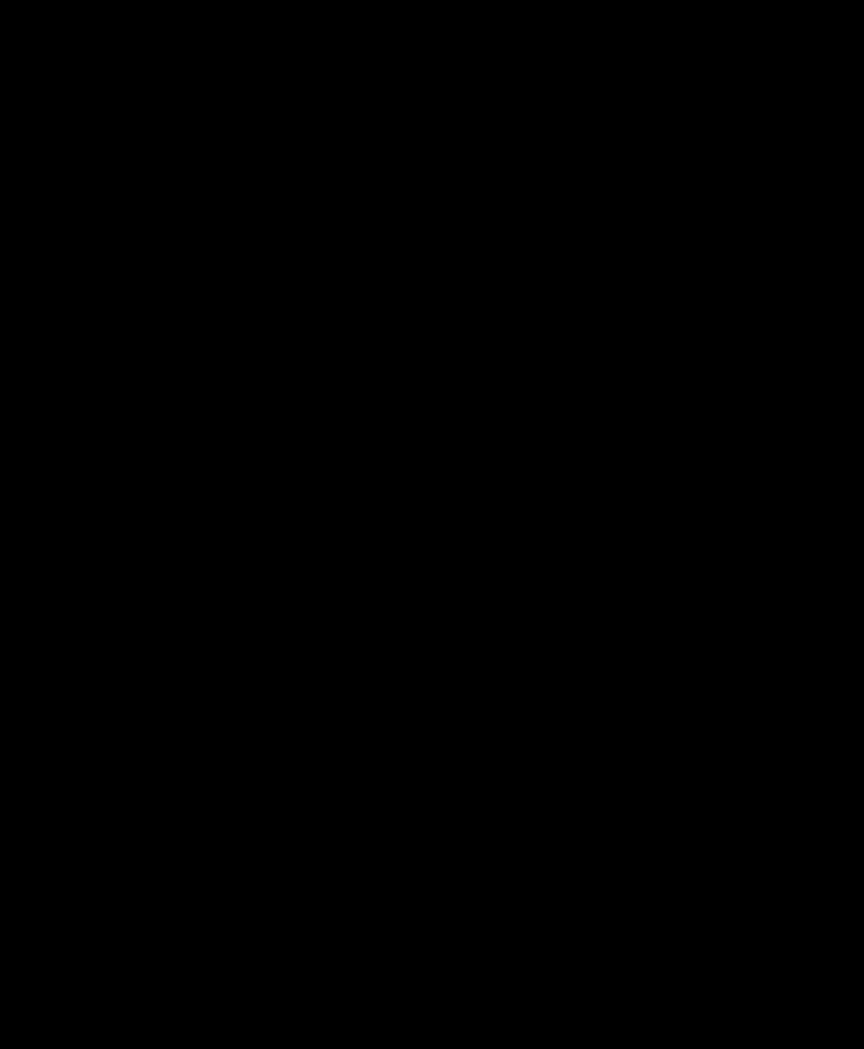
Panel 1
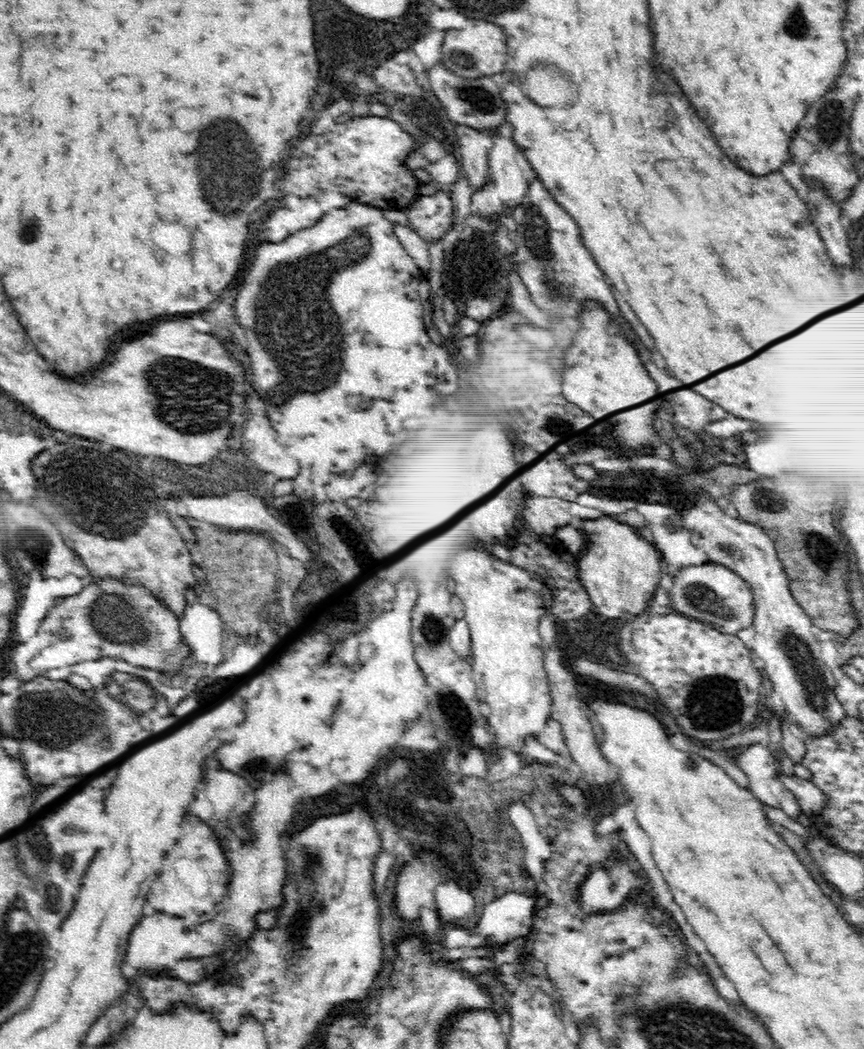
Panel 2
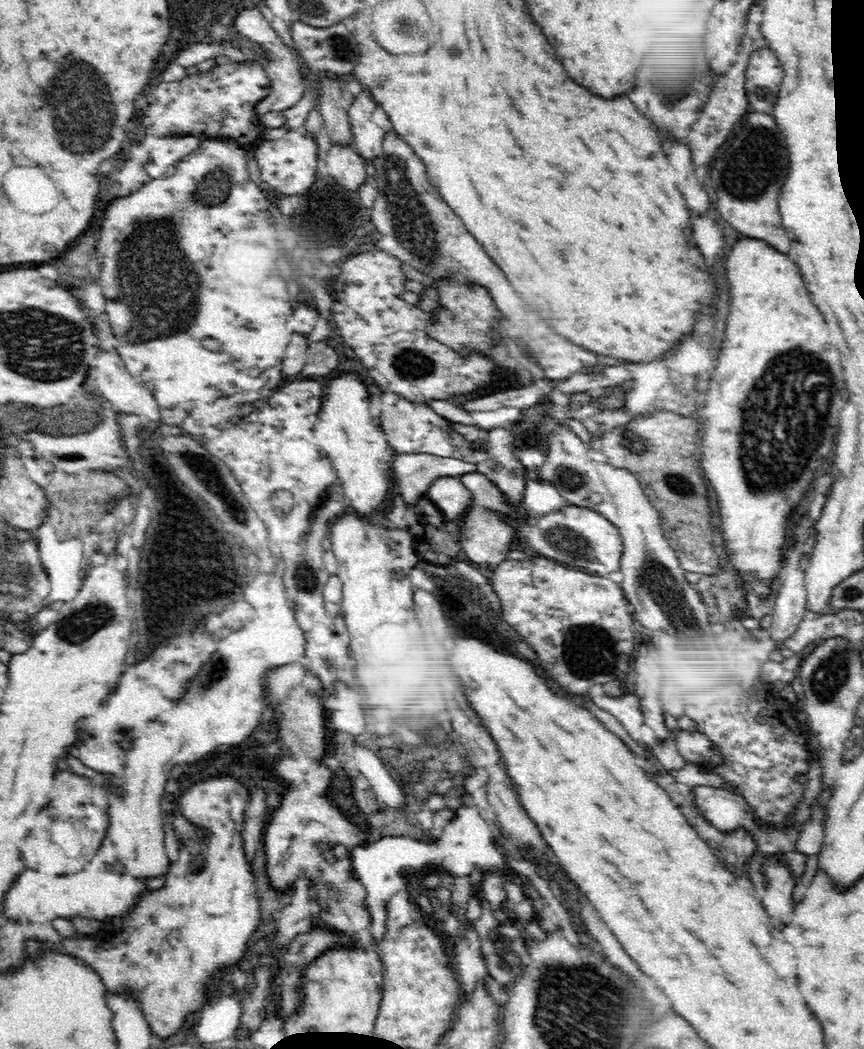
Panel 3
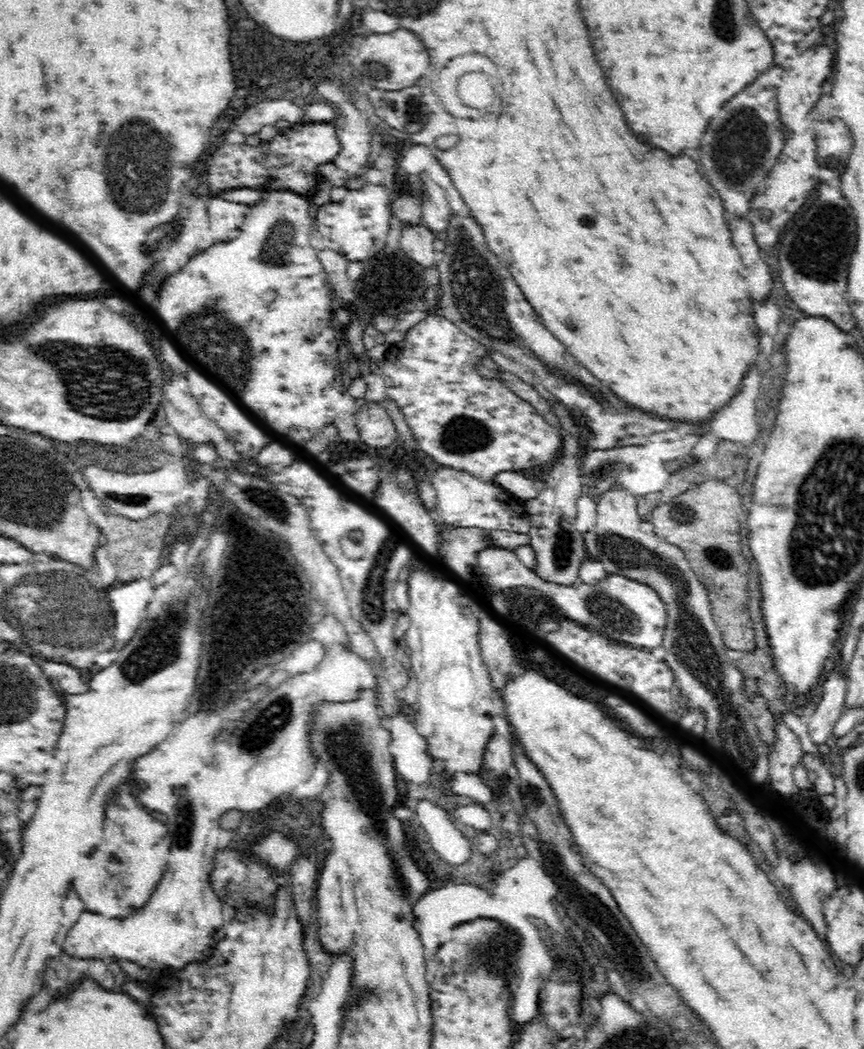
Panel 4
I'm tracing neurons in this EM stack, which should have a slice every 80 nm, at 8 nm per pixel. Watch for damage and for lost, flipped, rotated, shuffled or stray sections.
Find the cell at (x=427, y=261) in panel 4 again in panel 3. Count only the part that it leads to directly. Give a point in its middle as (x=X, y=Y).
(x=344, y=164)

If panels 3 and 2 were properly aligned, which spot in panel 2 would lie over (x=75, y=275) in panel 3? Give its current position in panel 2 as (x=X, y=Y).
(x=211, y=323)

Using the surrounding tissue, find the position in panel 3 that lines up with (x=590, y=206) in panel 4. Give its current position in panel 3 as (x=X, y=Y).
(x=518, y=138)

